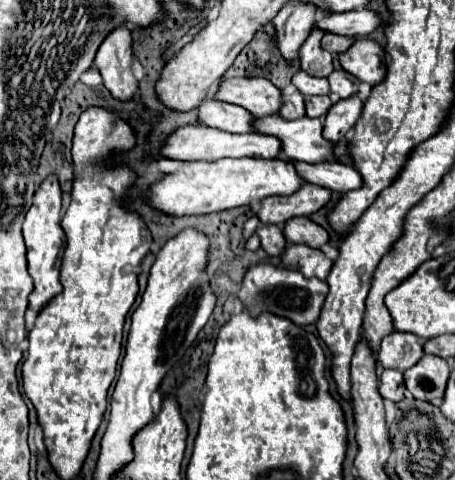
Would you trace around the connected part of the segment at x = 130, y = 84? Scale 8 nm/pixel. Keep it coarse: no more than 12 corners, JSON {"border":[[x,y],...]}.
{"border":[[114,28],[96,52],[96,68],[112,96],[130,100],[132,36]]}

